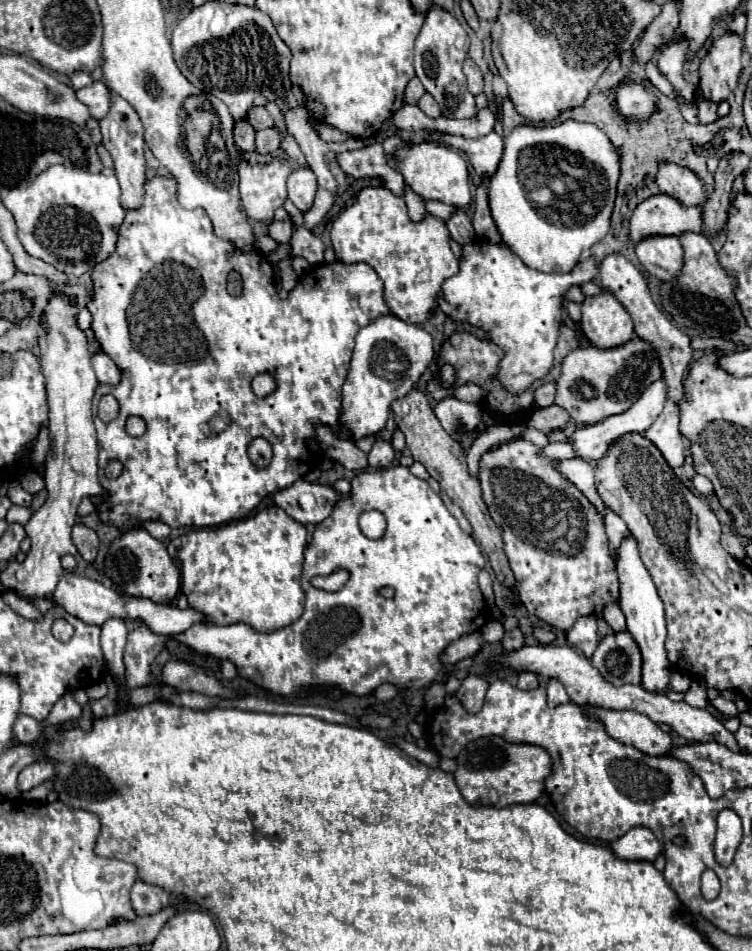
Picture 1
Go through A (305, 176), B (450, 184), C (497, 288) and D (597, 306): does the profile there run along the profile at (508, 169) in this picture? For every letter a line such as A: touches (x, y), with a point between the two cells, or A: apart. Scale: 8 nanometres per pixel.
A: apart
B: apart
C: touches (538, 269)
D: apart

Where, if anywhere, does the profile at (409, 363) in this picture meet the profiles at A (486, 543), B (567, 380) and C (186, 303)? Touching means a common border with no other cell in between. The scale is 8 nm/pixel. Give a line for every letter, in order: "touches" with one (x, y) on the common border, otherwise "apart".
A: touches (401, 397)
B: apart
C: touches (348, 369)

